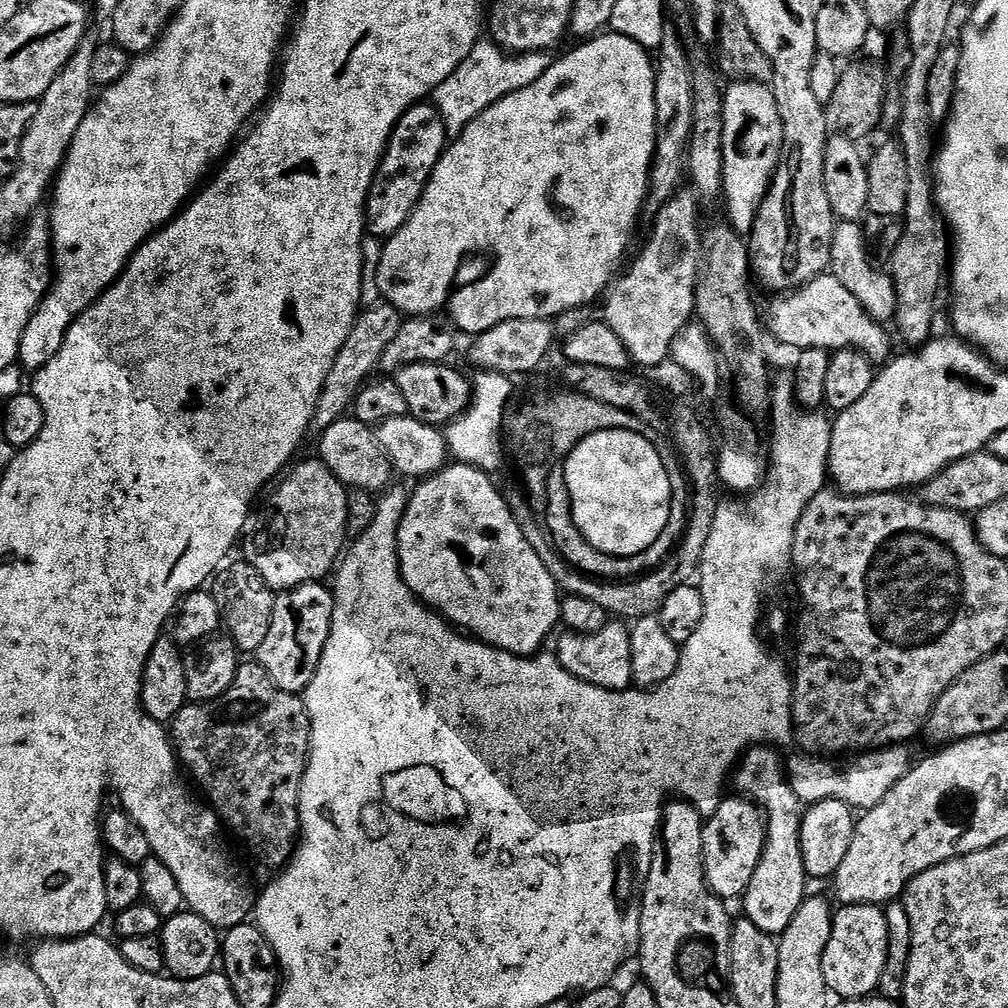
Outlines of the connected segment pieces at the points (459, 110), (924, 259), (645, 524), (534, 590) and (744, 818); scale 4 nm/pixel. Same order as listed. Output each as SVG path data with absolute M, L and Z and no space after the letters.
M482 38L478 40L466 59L452 72L452 76L445 83L439 85L432 96L436 108L442 115L447 133L454 138L460 136L466 126L474 118L484 113L489 105L500 100L504 95L516 92L518 89L524 89L526 86L532 85L534 81L537 81L542 73L552 65L553 59L553 55L549 51L521 53L516 57L498 47L495 41L491 39Z
M915 179L911 190L906 197L906 207L903 212L903 233L898 244L891 249L890 255L890 278L895 286L896 292L896 314L894 325L896 324L903 340L914 350L924 347L933 337L934 318L936 316L936 298L942 282L942 274L946 272L948 259L950 256L950 240L946 222L935 205L932 190L924 180Z
M606 430L590 434L578 442L564 461L562 471L574 522L590 546L598 546L598 550L611 556L632 556L647 550L666 530L672 510L671 480L658 450L640 432L630 434L626 430Z
M459 462L449 463L443 472L429 476L416 488L416 493L411 493L408 507L404 510L404 517L400 520L400 572L404 575L404 581L413 592L417 600L435 610L445 620L451 622L457 629L471 634L482 644L488 644L492 648L499 648L501 652L509 652L515 656L533 657L541 651L540 648L548 640L548 635L561 623L562 593L557 588L554 578L550 578L550 570L542 566L542 558L534 554L534 546L522 534L520 524L512 517L512 510L506 496L496 489L495 479L487 472Z
M724 798L715 816L704 830L704 877L708 886L725 901L743 897L750 878L762 858L766 835L766 817L757 805L747 798Z

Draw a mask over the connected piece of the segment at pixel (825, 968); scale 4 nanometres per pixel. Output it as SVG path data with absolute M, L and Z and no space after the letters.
M849 904L835 913L830 938L822 954L822 974L833 997L840 996L841 1001L863 1000L879 989L890 943L884 911L875 904Z

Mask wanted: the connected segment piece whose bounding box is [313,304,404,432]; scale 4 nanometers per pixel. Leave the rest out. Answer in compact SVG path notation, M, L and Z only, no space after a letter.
M381 304L376 308L363 311L357 317L355 326L352 327L350 338L344 343L340 356L336 359L329 381L324 384L323 394L316 404L313 427L320 432L328 429L334 421L341 419L348 408L353 405L357 393L363 384L370 378L370 373L380 365L382 356L385 354L390 342L399 334L403 324L403 315L389 304Z

